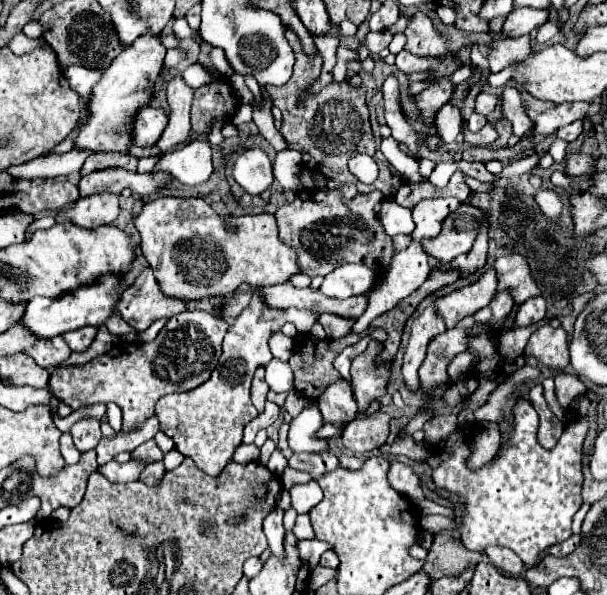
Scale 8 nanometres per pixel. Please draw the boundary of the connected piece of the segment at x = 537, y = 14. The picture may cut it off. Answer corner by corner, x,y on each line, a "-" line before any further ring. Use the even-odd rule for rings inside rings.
520,8
508,14
504,26
502,26
502,36
518,38
524,34
530,34
534,28
540,28
550,16
550,10
536,10
536,8

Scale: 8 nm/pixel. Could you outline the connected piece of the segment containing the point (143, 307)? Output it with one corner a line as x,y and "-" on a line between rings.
146,268
136,278
136,282
122,292
122,298
116,306
116,310
136,332
142,332
152,322
156,322
160,318
172,318
174,314
186,310
186,306
188,304
166,298
158,290
158,282
154,280
152,270

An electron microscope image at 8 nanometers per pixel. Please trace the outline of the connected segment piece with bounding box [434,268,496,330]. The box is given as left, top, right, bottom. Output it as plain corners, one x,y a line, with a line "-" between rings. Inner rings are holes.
490,268
488,272
484,272
484,276
478,282
438,298
434,302
434,308
436,308
436,314
444,320
446,330
450,330
462,318
472,316
480,308
488,306
494,294
496,294
496,280
494,280
494,268

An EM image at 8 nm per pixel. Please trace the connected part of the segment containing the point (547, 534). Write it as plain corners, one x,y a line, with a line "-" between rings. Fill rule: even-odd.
518,398
518,404
514,406
514,418
512,418
512,430
508,432
508,440
504,442
504,448
500,448
494,456
492,462
484,464
478,470
470,470
466,466
466,460
472,454
472,444
474,444
474,434
480,428
478,424
462,426
456,428
450,438
432,442
430,448
432,452
448,452
448,458
444,458
438,468
432,470
432,482
434,490
442,492
446,490
448,494
456,494
460,504
462,504
462,518
460,518
460,528
458,528
458,538
464,548
472,552
484,552
486,546
506,546
512,552
516,552
526,566
534,566
538,562
538,556
558,544
570,538
570,522
572,516
580,510
582,502
582,444
588,434
588,418
582,414
572,412
572,408
566,408
566,422
564,422
564,432
556,444
554,450
544,450
536,442
536,428
538,428
538,414
532,408
532,404
526,398

